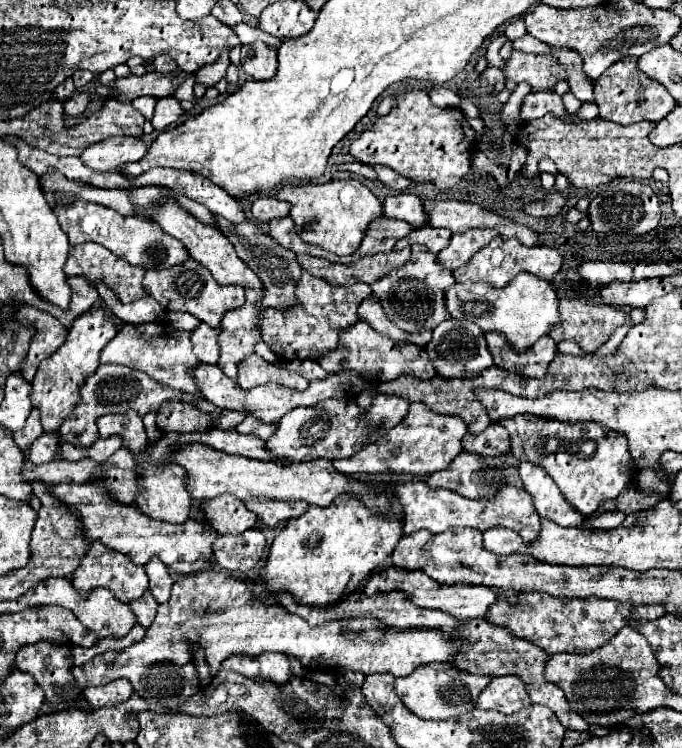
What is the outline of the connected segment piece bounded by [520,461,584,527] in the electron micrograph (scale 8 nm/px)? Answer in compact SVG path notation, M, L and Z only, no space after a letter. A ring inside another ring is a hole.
M530 461L520 463L520 479L524 489L534 497L534 507L540 517L550 519L562 527L580 527L584 515L580 515L558 491L554 479L544 471L544 467Z

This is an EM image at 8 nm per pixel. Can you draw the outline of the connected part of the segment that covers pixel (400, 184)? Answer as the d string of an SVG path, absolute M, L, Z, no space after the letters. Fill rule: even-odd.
M376 165L376 167L374 167L374 171L376 171L378 181L382 181L384 185L388 185L388 187L390 187L390 189L394 189L394 191L404 191L404 189L410 185L410 181L408 181L406 177L398 175L396 171L386 169L386 167L382 167L382 165Z

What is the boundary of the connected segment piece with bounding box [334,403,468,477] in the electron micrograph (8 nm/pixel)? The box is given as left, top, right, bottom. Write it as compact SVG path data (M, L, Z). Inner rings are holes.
M410 403L408 415L386 435L382 435L376 443L366 445L358 455L350 459L334 461L336 471L346 475L412 475L412 477L428 477L436 471L442 471L450 465L450 461L462 451L462 437L466 435L466 423L456 415L436 415L422 403Z

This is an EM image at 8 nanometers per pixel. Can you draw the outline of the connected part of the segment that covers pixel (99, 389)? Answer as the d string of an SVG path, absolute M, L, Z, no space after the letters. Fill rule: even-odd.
M100 365L96 369L94 375L90 375L90 379L86 381L86 387L82 387L82 403L78 403L78 411L74 411L74 415L70 415L70 419L62 425L62 431L60 435L64 437L66 443L74 445L74 447L80 447L80 449L88 449L98 437L98 427L96 427L96 421L102 417L102 415L108 415L108 413L124 413L128 409L134 409L140 417L144 417L146 413L156 413L160 411L162 403L166 401L180 401L180 403L188 403L188 405L196 405L202 413L210 415L214 419L214 425L218 423L220 419L220 429L234 429L244 417L242 413L236 413L236 411L226 411L226 409L218 409L214 407L210 401L202 399L202 397L194 397L194 395L186 395L182 391L176 391L176 389L170 389L170 387L164 387L160 383L156 383L154 379L150 379L146 373L142 371L134 371L130 367L124 367L124 365Z

